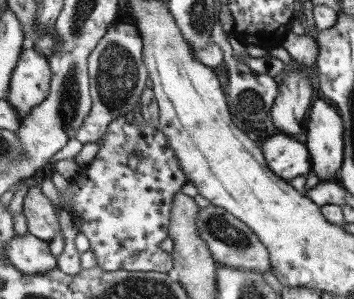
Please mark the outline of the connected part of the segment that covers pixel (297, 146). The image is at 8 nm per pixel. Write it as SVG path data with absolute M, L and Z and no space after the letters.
M282 132L272 135L264 142L262 150L269 168L288 182L313 172L313 157L310 155L309 146L296 140L295 136Z

